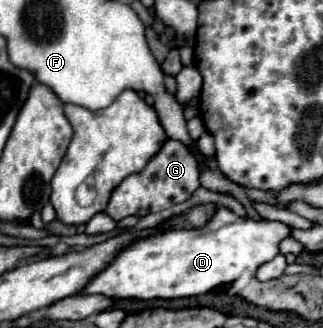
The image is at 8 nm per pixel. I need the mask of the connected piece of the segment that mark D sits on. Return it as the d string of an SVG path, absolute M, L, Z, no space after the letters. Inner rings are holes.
M216 205L212 217L202 227L182 229L182 227L166 227L160 229L148 237L134 239L126 247L122 247L114 259L92 277L92 281L80 291L80 295L104 295L108 299L182 299L182 297L198 297L204 295L224 283L234 283L240 275L250 273L256 275L258 267L272 261L280 249L280 241L290 237L292 227L282 221L270 221L270 219L248 219L238 217L234 211L230 211L224 205Z

